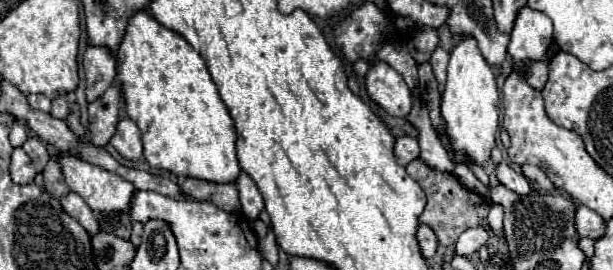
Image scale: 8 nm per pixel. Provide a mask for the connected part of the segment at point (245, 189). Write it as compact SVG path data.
M240 172L238 180L236 180L236 186L238 186L238 192L240 192L242 212L250 220L256 220L260 216L260 210L264 208L264 200L262 200L262 194L260 194L258 186L254 184L254 180L246 172Z

